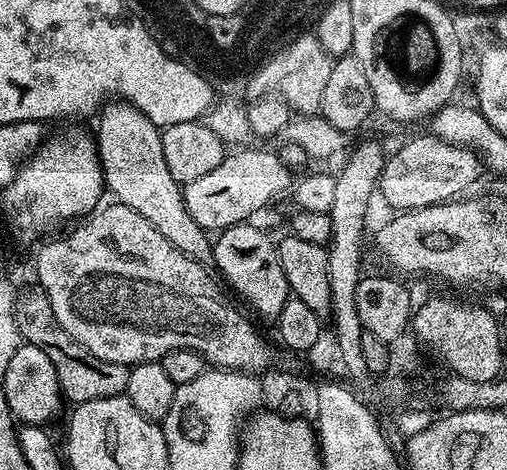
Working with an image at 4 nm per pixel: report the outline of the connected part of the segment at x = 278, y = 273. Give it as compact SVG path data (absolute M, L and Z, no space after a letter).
M251 221L238 223L218 232L213 243L214 270L221 279L223 274L222 282L228 288L231 286L261 318L277 321L281 317L281 309L285 309L285 301L292 298L289 281L285 281L285 272L277 257L276 240L271 240L261 228L253 224Z

